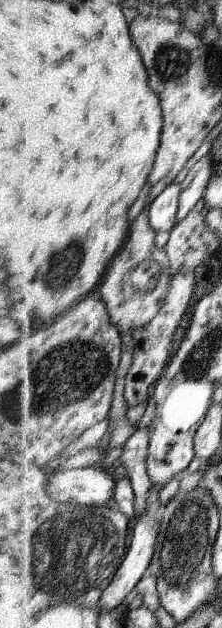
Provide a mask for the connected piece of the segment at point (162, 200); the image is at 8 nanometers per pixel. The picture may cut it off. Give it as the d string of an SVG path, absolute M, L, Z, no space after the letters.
M179 177L177 182L172 182L153 202L150 206L150 223L157 232L170 232L178 224L178 216L180 213L181 195L184 193L184 180Z

